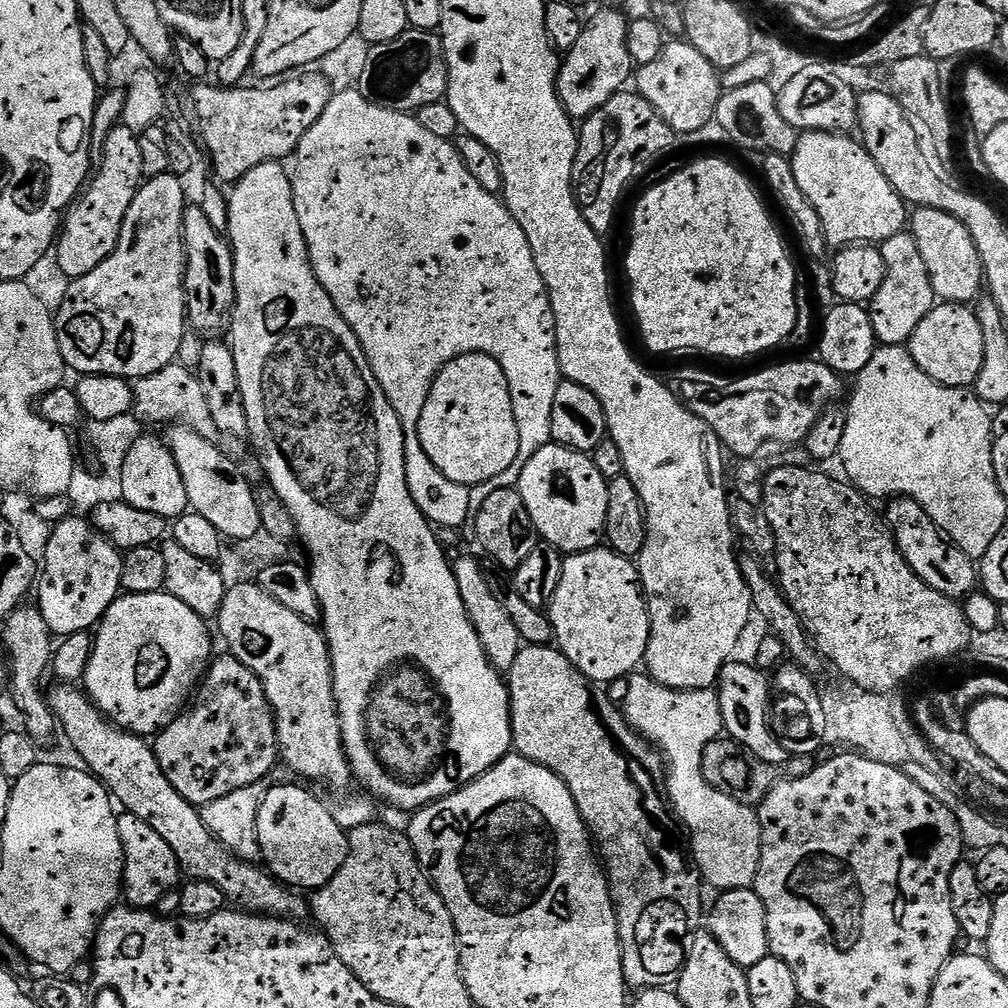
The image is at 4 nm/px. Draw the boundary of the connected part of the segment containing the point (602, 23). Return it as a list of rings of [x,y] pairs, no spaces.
[[[604,8],[599,11],[594,13],[592,17],[587,17],[582,35],[578,37],[578,43],[563,57],[560,74],[556,78],[556,93],[560,95],[564,109],[576,122],[587,120],[590,114],[594,114],[594,110],[606,106],[606,102],[610,102],[610,98],[625,91],[627,84],[624,83],[627,80],[629,83],[634,76],[634,65],[628,49],[629,19],[623,11],[614,8]]]

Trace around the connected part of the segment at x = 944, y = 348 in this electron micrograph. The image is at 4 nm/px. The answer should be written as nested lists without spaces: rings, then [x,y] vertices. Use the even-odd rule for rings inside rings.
[[[937,303],[936,307],[918,322],[918,330],[907,342],[908,353],[914,358],[914,362],[926,375],[934,378],[936,384],[947,388],[971,389],[978,378],[978,370],[982,370],[982,329],[978,324],[973,309],[966,304]]]

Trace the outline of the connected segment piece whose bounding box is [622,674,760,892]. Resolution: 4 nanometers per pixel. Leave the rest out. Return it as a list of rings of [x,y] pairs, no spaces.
[[[633,674],[628,677],[628,693],[622,711],[629,726],[664,757],[666,795],[679,823],[686,829],[686,836],[690,841],[690,852],[703,883],[713,884],[720,892],[752,888],[755,885],[760,865],[760,817],[757,809],[742,802],[734,802],[734,798],[710,786],[702,770],[704,748],[710,746],[710,742],[714,742],[724,732],[719,691],[712,688],[674,690],[662,686],[647,674]]]

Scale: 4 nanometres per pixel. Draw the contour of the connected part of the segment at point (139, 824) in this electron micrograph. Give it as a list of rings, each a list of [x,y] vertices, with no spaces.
[[[121,811],[116,821],[118,822],[118,838],[122,838],[122,854],[124,855],[123,899],[129,908],[155,909],[158,898],[175,892],[181,887],[182,873],[178,857],[162,839],[162,834],[158,834],[158,830],[153,830],[147,822],[142,822],[142,818],[134,818],[134,814]]]

